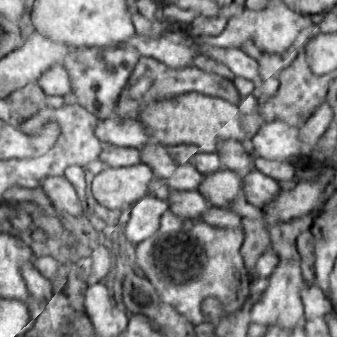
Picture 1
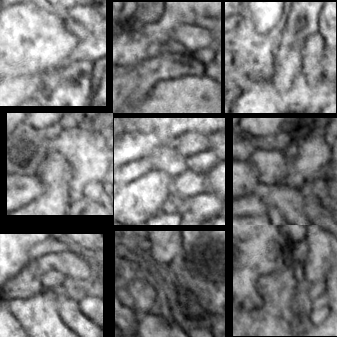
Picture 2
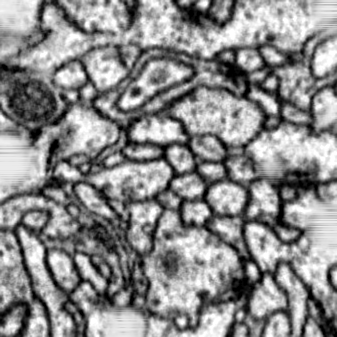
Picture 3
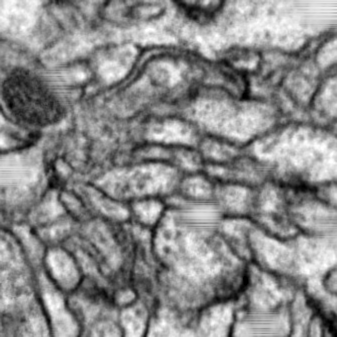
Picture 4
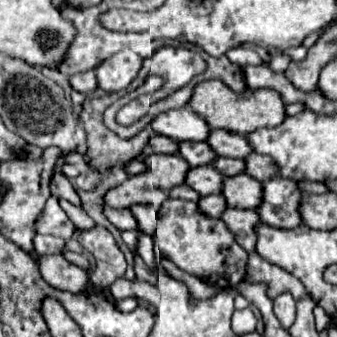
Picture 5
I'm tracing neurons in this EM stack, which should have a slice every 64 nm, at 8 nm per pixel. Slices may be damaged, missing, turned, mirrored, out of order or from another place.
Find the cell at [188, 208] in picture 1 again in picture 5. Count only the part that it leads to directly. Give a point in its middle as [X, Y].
[213, 206]

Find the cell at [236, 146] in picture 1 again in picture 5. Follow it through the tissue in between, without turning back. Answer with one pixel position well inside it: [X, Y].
[259, 166]

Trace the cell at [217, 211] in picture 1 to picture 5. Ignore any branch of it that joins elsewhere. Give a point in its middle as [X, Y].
[243, 223]

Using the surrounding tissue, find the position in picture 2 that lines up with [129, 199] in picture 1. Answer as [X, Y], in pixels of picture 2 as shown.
[148, 208]

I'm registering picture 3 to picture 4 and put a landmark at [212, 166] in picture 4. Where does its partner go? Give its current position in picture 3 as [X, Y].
[212, 166]

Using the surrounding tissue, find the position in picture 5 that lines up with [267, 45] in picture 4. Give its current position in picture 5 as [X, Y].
[267, 36]

